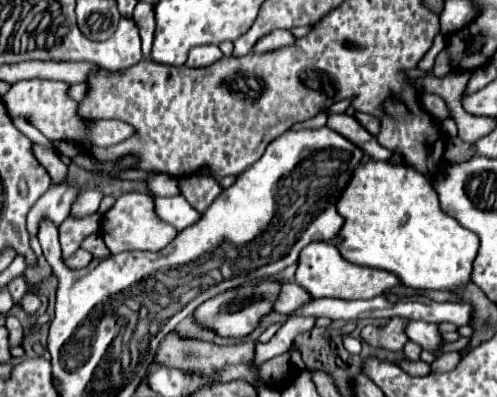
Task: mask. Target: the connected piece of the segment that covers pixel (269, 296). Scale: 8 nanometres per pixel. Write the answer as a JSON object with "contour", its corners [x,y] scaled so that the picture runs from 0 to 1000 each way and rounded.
{"contour":[[[525,705],[517,715],[497,715],[485,725],[469,725],[457,730],[433,751],[412,756],[392,786],[388,786],[388,806],[404,821],[404,826],[421,826],[429,831],[437,846],[445,851],[489,851],[501,846],[533,796],[541,796],[549,786],[549,771],[561,751],[569,710],[561,705]]]}

